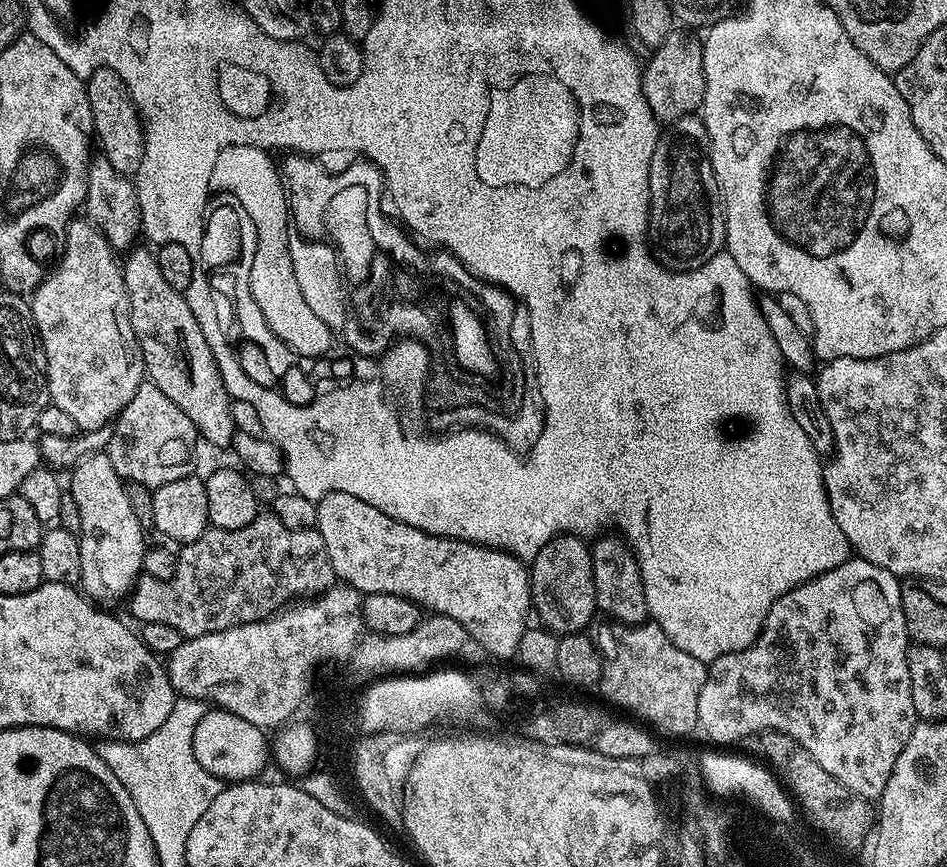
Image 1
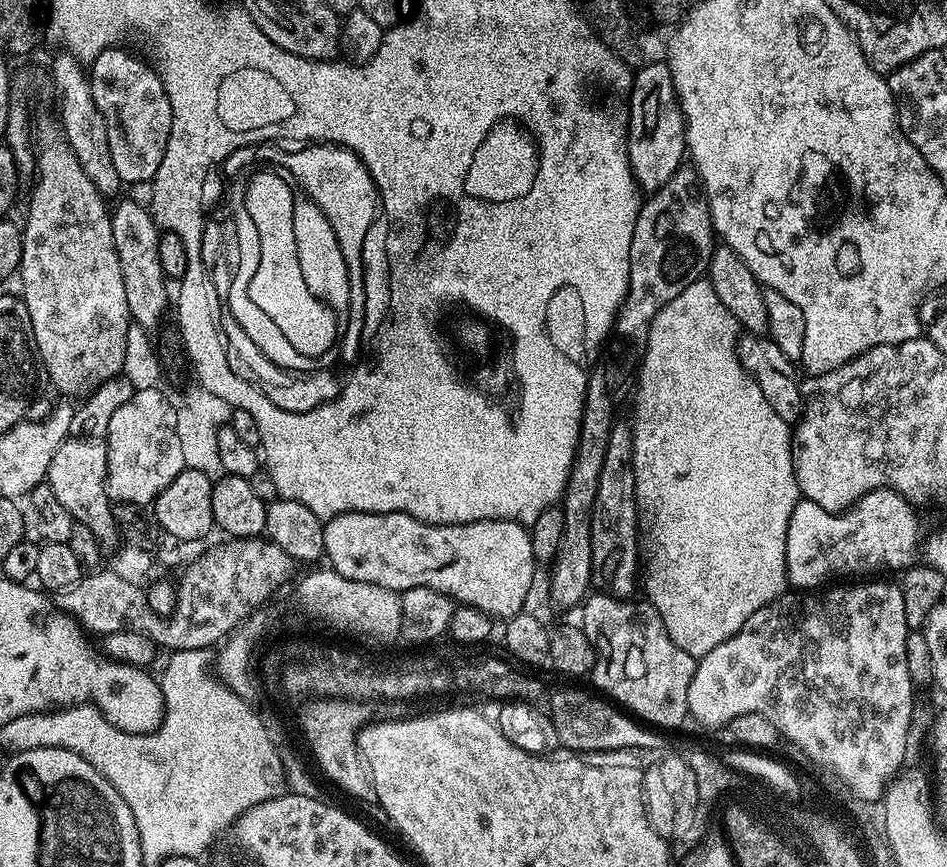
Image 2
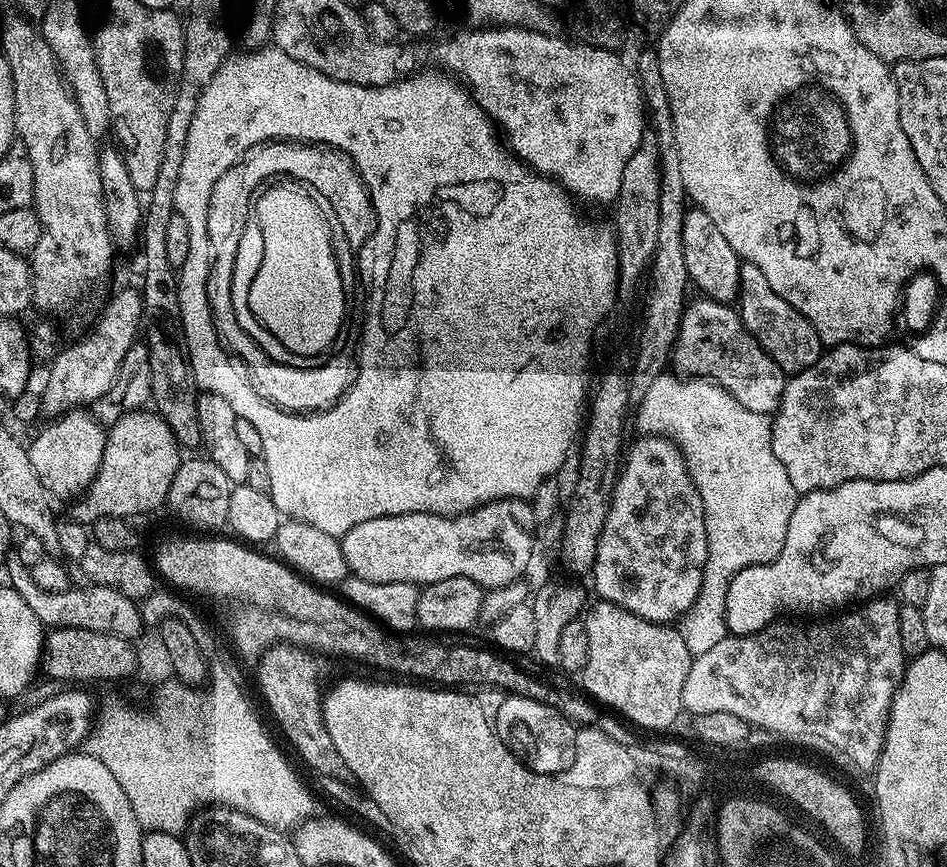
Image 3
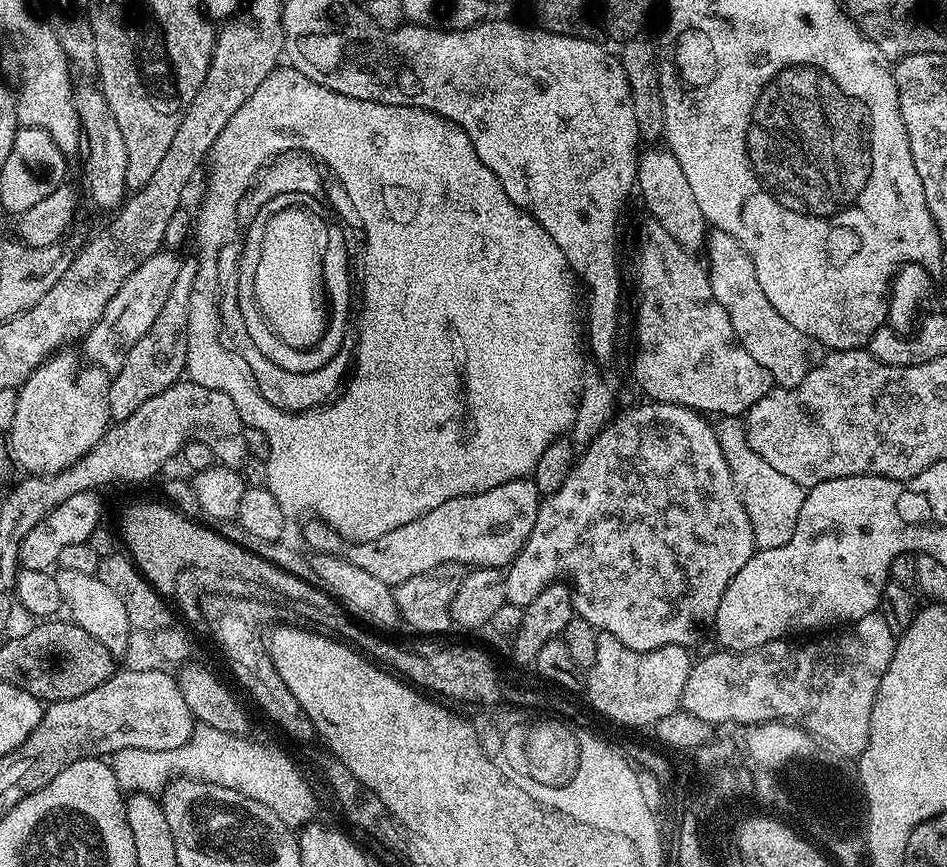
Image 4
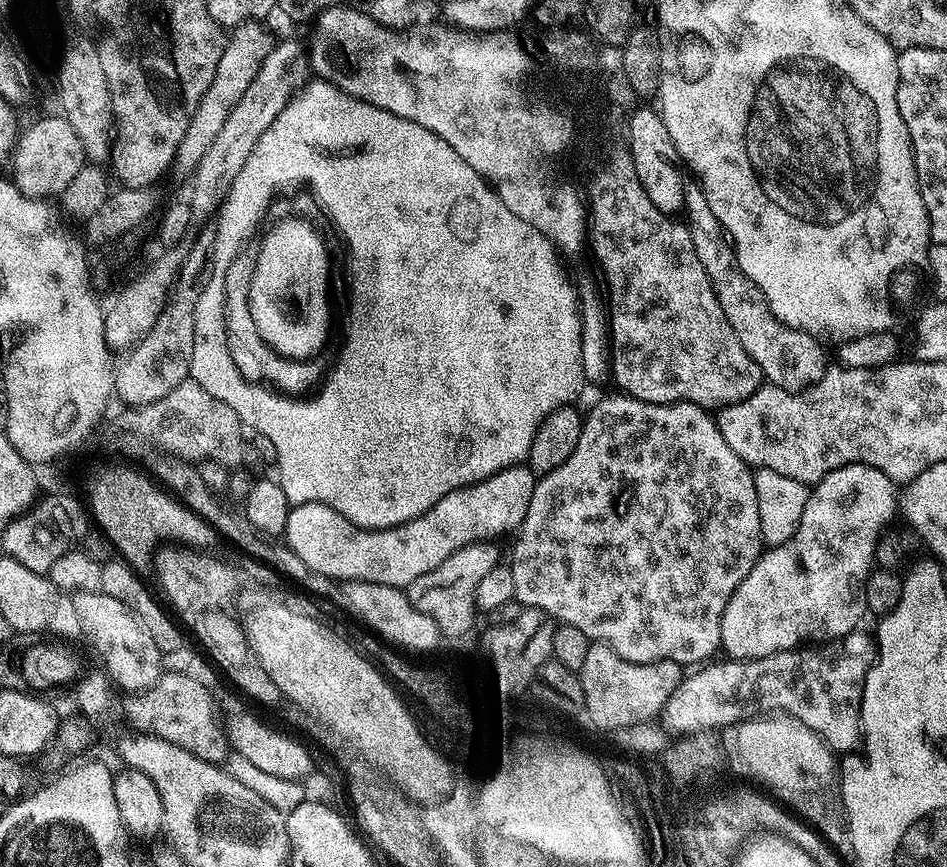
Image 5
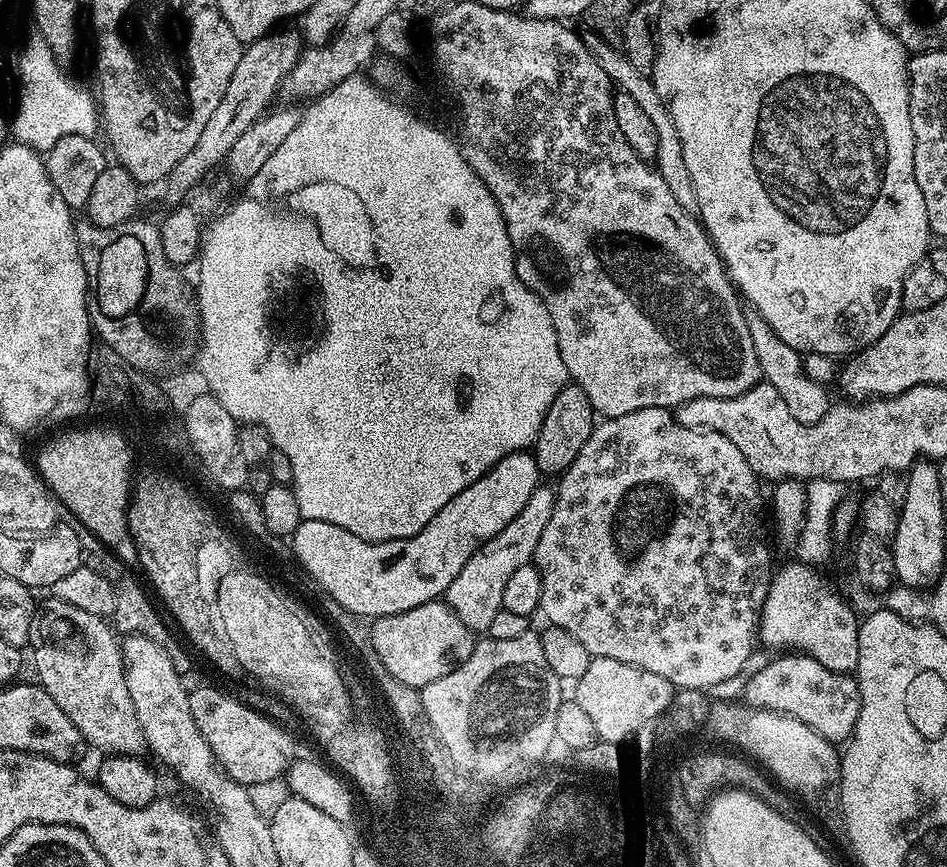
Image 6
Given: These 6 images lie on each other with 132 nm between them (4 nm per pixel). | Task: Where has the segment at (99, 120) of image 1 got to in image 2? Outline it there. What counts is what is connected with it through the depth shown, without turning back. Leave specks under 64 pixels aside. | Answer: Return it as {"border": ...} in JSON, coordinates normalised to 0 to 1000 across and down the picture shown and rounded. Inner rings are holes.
{"border":[[[124,53],[108,58],[108,62],[95,72],[93,93],[99,108],[99,122],[103,122],[103,127],[108,127],[108,136],[112,136],[116,178],[120,182],[120,196],[125,196],[125,205],[132,213],[155,213],[167,201],[167,191],[171,191],[171,178],[175,178],[175,164],[180,159],[182,123],[173,103],[173,91],[159,73],[147,69],[141,61],[134,60],[131,53]]]}

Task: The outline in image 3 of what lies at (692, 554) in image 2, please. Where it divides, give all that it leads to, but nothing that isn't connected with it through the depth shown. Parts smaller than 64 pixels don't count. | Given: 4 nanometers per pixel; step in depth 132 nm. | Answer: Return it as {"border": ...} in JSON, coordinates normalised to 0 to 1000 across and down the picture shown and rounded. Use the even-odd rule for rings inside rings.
{"border":[[[702,431],[691,436],[691,445],[686,445],[686,450],[682,450],[680,458],[674,463],[675,497],[691,503],[703,503],[718,516],[727,546],[741,574],[748,622],[748,652],[743,655],[743,670],[737,690],[716,720],[720,740],[724,740],[724,750],[729,750],[732,758],[737,758],[746,754],[750,745],[762,740],[769,729],[767,681],[771,676],[771,667],[775,667],[775,662],[779,662],[779,657],[788,653],[808,651],[826,639],[830,611],[834,607],[834,593],[838,593],[843,569],[838,565],[826,533],[817,528],[815,487],[811,480],[788,473],[788,468],[779,465],[766,448],[760,448],[747,436],[714,434]]]}

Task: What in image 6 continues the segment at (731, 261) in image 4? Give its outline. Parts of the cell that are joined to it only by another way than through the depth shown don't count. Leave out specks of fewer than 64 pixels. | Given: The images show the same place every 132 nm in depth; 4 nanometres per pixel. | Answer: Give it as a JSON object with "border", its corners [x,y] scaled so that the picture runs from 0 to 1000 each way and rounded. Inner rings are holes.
{"border":[[[621,35],[618,38],[615,42],[616,48],[631,72],[631,76],[640,81],[643,92],[654,105],[665,108],[665,113],[669,113],[669,118],[678,122],[682,136],[686,136],[686,142],[691,144],[691,155],[695,155],[695,173],[691,189],[699,201],[703,215],[707,215],[707,224],[716,228],[716,238],[720,238],[725,245],[734,246],[737,241],[737,228],[733,224],[733,210],[729,205],[729,196],[724,196],[724,182],[720,182],[720,164],[716,159],[716,145],[712,145],[712,136],[707,136],[707,127],[695,108],[687,87],[684,83],[675,83],[673,78],[665,76],[658,59],[649,50],[637,46],[630,37]],[[797,362],[791,363],[790,375],[792,376],[792,391],[796,394],[796,408],[800,408],[804,435],[810,442],[815,443],[817,450],[822,450],[822,454],[826,454],[826,464],[830,464],[830,473],[834,473],[834,478],[838,478],[843,487],[867,488],[876,469],[875,449],[851,431],[846,407],[830,399],[830,394],[826,394],[826,390],[817,385],[815,377],[805,366]]]}

